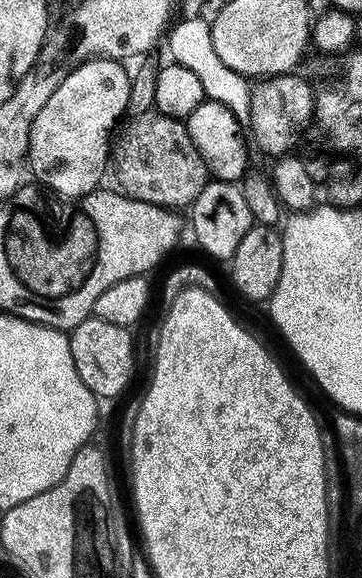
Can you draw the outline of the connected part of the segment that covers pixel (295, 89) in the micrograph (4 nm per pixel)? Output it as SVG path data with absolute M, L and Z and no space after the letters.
M298 73L273 75L271 77L260 77L251 86L251 120L249 130L255 133L255 142L267 154L274 156L287 156L303 142L303 137L307 134L307 129L313 126L315 117L315 92L310 81L298 78Z

